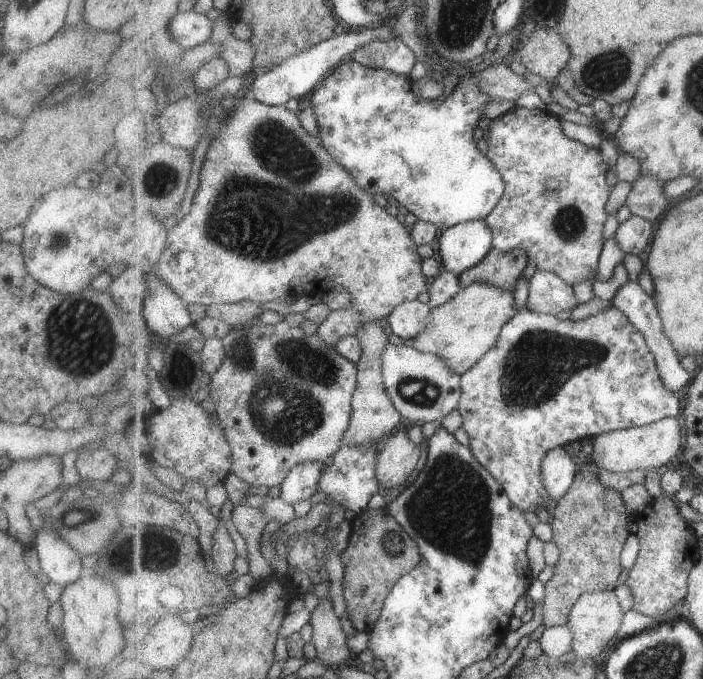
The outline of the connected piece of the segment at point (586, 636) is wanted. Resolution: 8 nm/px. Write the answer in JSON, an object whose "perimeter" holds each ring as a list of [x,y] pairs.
{"perimeter":[[[613,590],[606,592],[586,593],[573,606],[566,625],[574,635],[573,651],[579,654],[580,658],[593,658],[599,660],[609,652],[612,640],[617,636],[623,626],[625,611],[621,608],[621,602]]]}

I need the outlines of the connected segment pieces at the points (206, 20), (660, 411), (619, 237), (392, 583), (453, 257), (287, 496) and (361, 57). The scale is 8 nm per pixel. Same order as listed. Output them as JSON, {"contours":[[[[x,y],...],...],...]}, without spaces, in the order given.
{"contours":[[[[180,11],[168,28],[175,41],[185,50],[207,43],[212,36],[213,18],[210,14]]],[[[614,306],[595,314],[595,316],[589,316],[584,320],[577,321],[561,320],[561,318],[557,318],[553,314],[539,313],[524,308],[501,330],[500,338],[493,346],[493,349],[489,350],[489,353],[485,354],[485,357],[477,362],[472,370],[462,376],[463,395],[458,410],[462,413],[464,430],[470,438],[469,447],[473,455],[476,456],[476,460],[492,472],[495,478],[499,480],[506,494],[511,498],[511,501],[523,511],[532,511],[534,513],[535,504],[544,506],[544,509],[550,513],[552,511],[553,499],[549,497],[548,491],[545,489],[542,474],[542,462],[551,450],[561,446],[569,446],[574,441],[593,440],[601,436],[601,434],[609,434],[609,432],[631,427],[641,427],[667,417],[677,417],[681,414],[683,408],[682,396],[669,392],[668,388],[665,387],[664,380],[658,370],[656,357],[649,349],[643,332],[639,331],[637,326],[632,323],[632,319],[623,310],[619,310]]],[[[634,215],[626,222],[620,224],[615,236],[619,248],[623,252],[637,256],[647,248],[649,242],[652,242],[656,230],[656,224]]],[[[366,509],[351,516],[348,548],[341,555],[344,566],[343,594],[348,616],[357,631],[371,633],[393,588],[422,560],[419,544],[385,509]]],[[[485,219],[449,228],[440,238],[444,267],[458,276],[473,268],[494,248],[494,233]]],[[[323,463],[297,464],[281,486],[282,500],[289,505],[308,500],[317,491],[317,486],[325,468]]],[[[398,39],[372,41],[357,49],[348,60],[371,69],[392,71],[405,77],[411,73],[418,62],[413,50]]]]}

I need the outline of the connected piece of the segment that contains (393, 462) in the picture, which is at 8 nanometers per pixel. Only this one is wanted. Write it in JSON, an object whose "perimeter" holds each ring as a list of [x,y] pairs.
{"perimeter":[[[405,430],[394,432],[378,454],[376,474],[383,488],[397,489],[411,476],[421,458],[421,446]]]}

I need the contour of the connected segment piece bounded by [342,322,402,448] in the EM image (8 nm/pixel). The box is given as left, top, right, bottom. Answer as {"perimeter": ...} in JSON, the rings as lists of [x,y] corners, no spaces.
{"perimeter":[[[367,322],[358,328],[358,340],[362,345],[362,358],[358,366],[358,384],[352,403],[352,422],[344,437],[342,447],[371,447],[397,428],[402,415],[393,405],[384,388],[382,355],[390,344],[381,322]]]}

